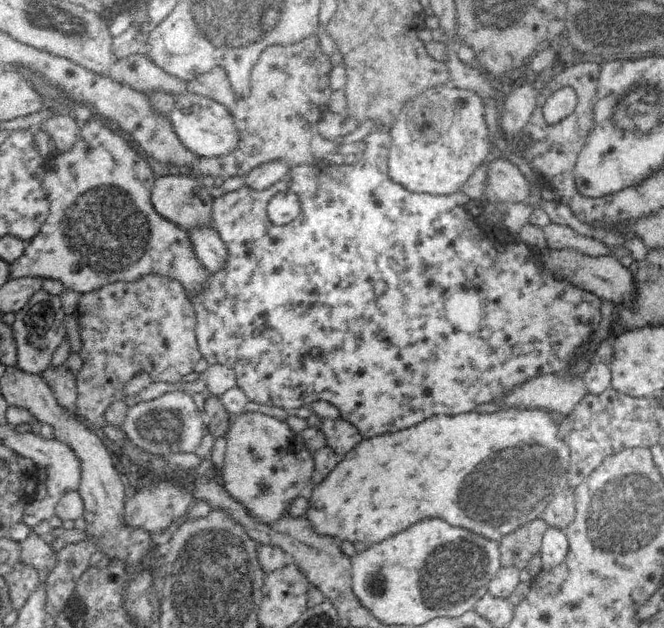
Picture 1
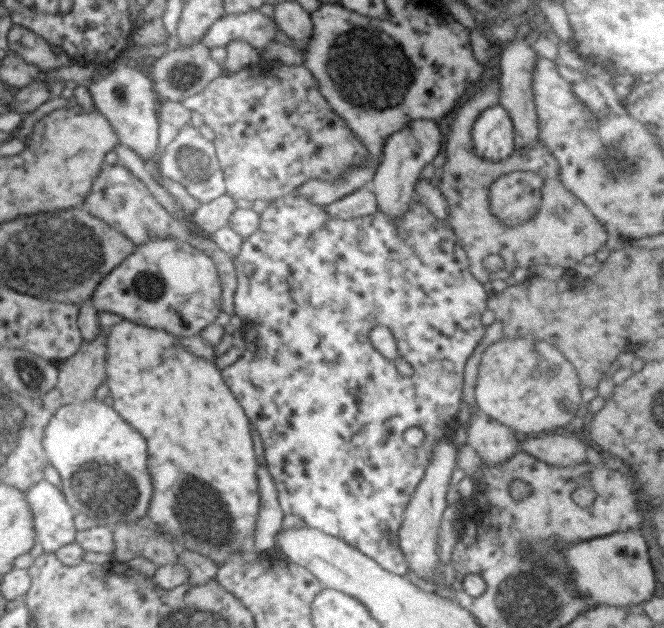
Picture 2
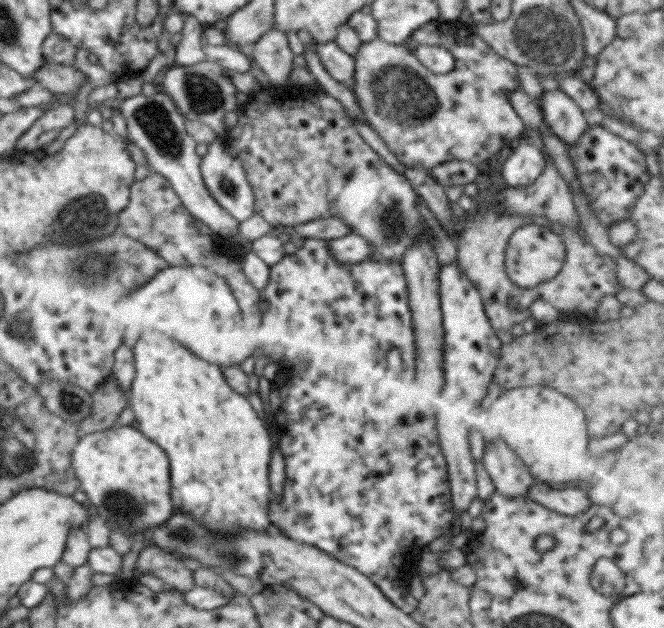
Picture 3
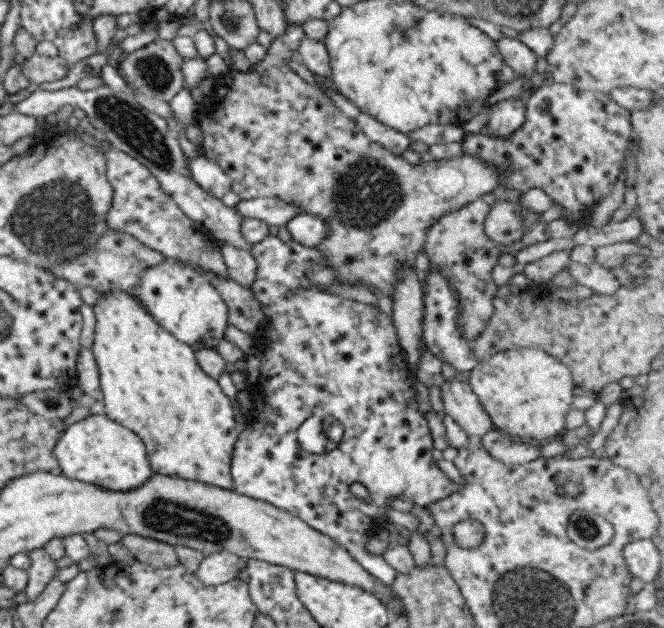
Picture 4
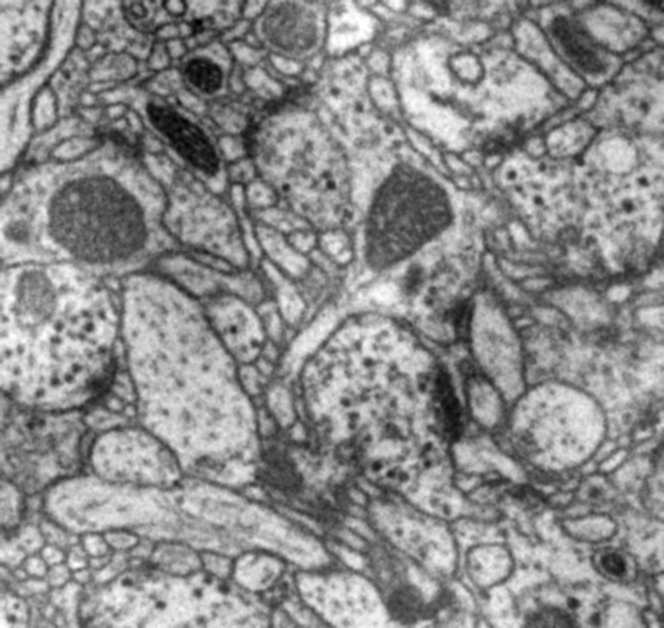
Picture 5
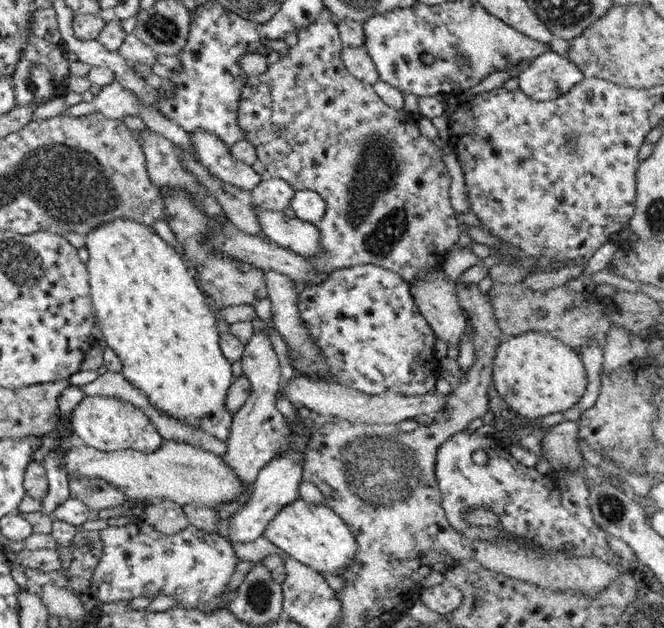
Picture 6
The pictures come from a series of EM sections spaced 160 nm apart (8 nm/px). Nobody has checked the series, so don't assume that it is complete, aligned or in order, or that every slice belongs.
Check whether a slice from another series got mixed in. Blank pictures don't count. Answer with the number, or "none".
none

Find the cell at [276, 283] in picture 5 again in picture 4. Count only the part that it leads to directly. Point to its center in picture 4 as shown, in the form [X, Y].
[242, 269]

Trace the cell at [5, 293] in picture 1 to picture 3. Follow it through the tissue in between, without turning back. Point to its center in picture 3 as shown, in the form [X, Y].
[341, 67]

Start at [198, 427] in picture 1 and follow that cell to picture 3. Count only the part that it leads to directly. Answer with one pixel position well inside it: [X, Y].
[224, 178]

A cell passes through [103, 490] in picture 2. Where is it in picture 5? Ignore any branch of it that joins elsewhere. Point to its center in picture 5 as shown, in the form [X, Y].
[130, 455]

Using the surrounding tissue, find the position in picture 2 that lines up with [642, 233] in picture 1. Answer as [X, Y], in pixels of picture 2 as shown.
[476, 600]

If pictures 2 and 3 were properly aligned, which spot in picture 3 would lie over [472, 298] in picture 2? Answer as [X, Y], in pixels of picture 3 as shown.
[489, 337]

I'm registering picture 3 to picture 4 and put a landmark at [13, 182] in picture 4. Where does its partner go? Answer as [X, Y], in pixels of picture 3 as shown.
[40, 188]

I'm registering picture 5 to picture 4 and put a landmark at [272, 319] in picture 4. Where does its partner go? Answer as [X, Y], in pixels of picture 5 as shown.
[310, 331]

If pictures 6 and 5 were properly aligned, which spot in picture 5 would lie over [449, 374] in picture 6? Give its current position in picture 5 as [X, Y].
[470, 427]

